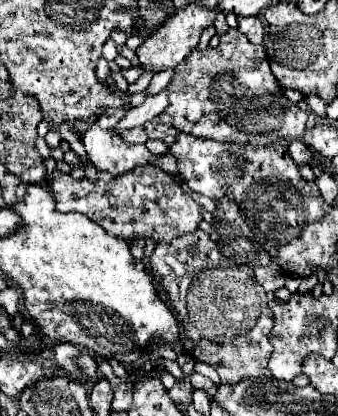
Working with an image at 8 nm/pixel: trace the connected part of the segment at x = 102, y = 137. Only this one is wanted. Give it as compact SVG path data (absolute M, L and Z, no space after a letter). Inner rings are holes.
M92 125L84 133L82 141L90 161L100 171L108 171L114 177L124 175L126 171L132 171L140 165L152 165L166 171L168 175L174 175L178 183L182 181L174 157L154 157L144 145L128 145L116 131L104 131L98 125Z

